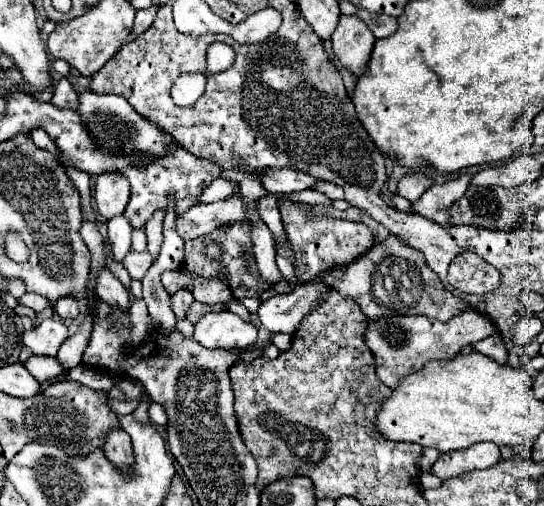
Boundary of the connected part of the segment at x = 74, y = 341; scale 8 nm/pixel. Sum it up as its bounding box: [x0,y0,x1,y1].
[57,312,91,368]

